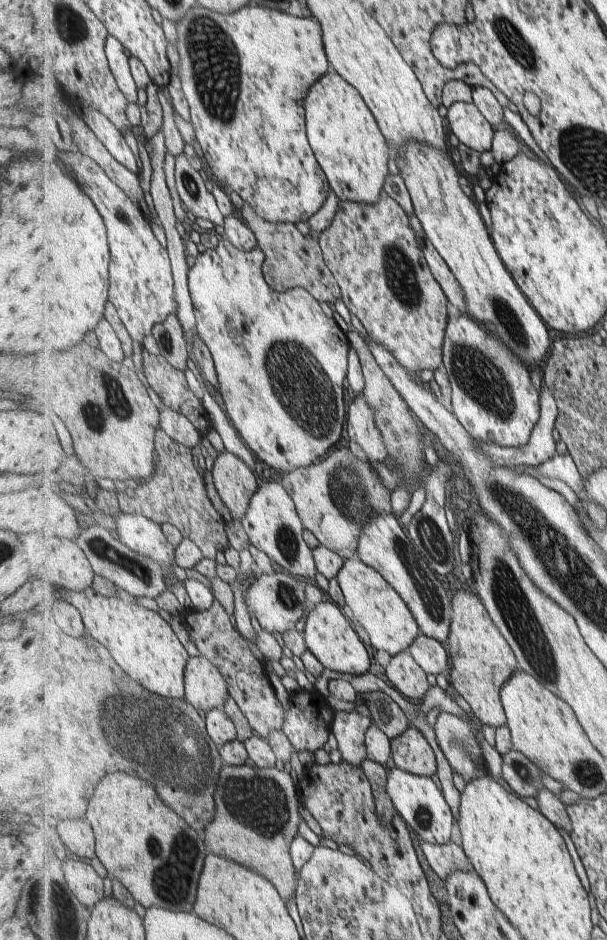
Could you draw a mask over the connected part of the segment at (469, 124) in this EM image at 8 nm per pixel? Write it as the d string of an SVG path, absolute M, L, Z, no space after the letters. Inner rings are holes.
M458 102L447 110L450 130L461 143L477 152L492 150L496 131L474 102Z

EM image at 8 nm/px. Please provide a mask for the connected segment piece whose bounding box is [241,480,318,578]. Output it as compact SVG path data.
M267 480L258 488L241 525L246 540L269 556L276 568L294 576L315 578L318 568L314 550L305 540L306 528L298 513L296 502L281 482Z

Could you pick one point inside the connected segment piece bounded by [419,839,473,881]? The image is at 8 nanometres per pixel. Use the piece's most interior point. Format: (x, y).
(445, 859)

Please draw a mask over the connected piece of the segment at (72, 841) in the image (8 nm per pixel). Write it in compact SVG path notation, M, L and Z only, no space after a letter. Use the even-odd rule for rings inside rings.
M67 820L58 826L58 832L66 844L70 855L84 860L97 857L95 854L95 834L89 822Z

